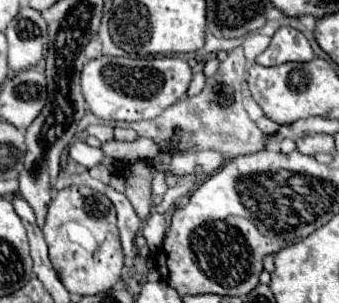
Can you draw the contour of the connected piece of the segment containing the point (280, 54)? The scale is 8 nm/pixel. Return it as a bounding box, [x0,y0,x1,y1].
[256,27,314,67]

